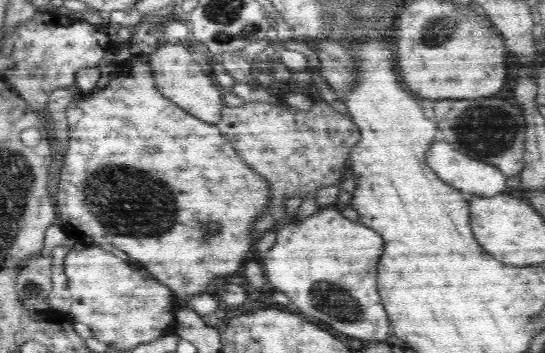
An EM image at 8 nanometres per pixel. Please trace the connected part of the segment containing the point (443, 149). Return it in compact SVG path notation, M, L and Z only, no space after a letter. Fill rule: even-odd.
M432 141L430 144L434 144L434 146L430 146L426 150L425 162L428 163L428 166L438 177L457 188L465 198L468 199L472 196L496 196L497 193L507 192L506 178L504 178L504 173L498 170L498 168L465 156L463 153L452 148L451 144L448 144L447 141Z

